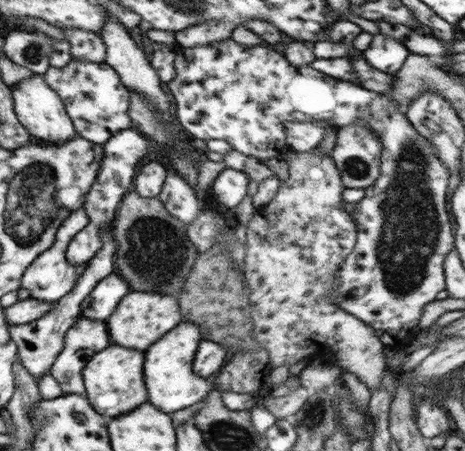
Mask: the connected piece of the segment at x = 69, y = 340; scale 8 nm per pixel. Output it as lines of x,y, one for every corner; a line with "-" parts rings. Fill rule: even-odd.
80,316
66,331
64,351
57,356
50,372
60,383
64,395
85,395
83,368
96,353
109,347
110,336
106,324

